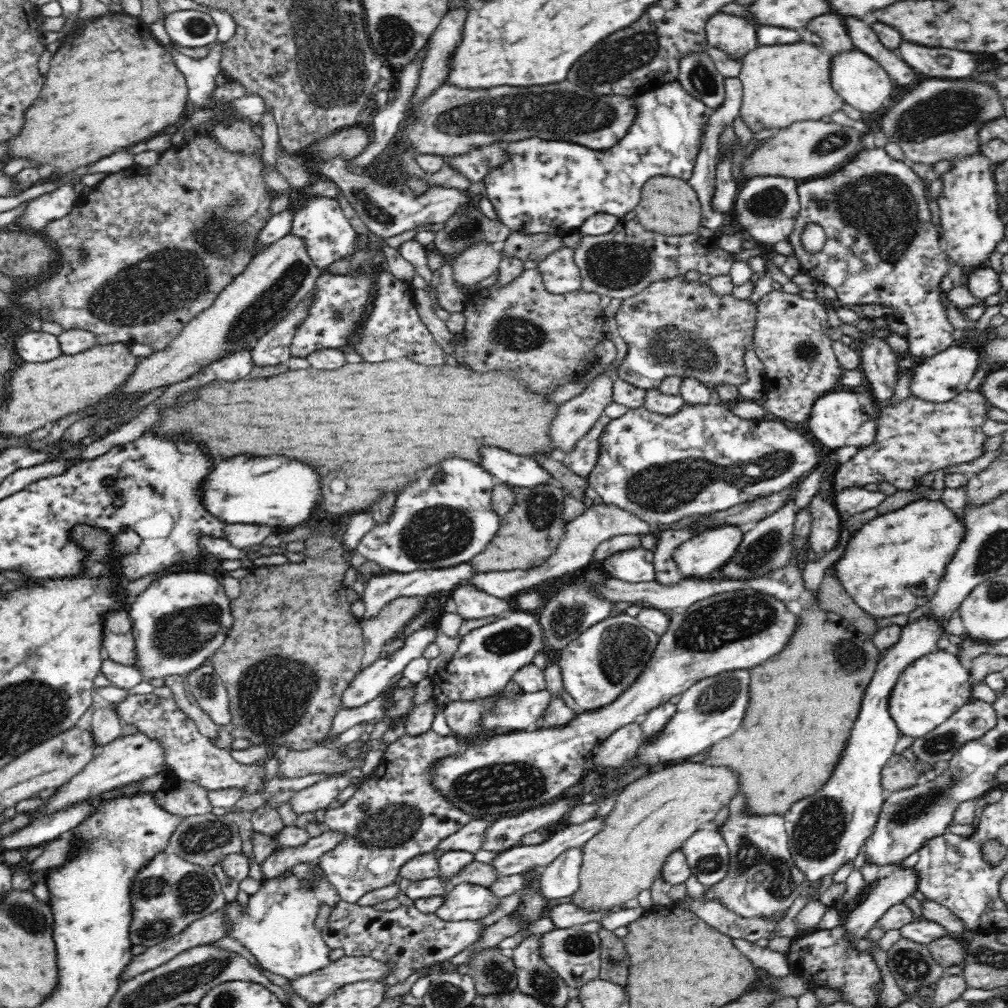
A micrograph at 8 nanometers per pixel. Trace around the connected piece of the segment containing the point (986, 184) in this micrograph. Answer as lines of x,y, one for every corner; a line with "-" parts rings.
980,152
954,157
949,163
950,169
941,175
942,188
937,198
942,241
948,256
965,272
988,263
995,247
1004,238
1005,226
997,200
991,160

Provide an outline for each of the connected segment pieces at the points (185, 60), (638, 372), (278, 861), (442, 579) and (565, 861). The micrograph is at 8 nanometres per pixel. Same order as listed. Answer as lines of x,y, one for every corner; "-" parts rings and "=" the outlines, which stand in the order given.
214,42
215,46
210,49
206,58
194,60
186,54
178,51
173,44
169,43
165,46
168,54
172,57
172,62
176,68
184,75
188,99
192,104
200,105
201,108
217,110
225,107
226,104
220,107
212,107
210,98
215,88
215,78
221,72
219,65
219,56
221,51
220,43
=
676,276
670,280
660,280
644,288
640,294
626,298
621,311
616,315
620,336
628,347
626,356
615,369
620,380
636,388
651,389
658,387
667,376
694,376
705,385
714,386
730,383
735,387
750,380
746,366
742,360
744,345
752,344
755,329
756,306
752,306
755,297
745,301
736,301
732,295
710,295
707,285
682,283
684,276
=
327,830
317,837
310,838
300,846
281,846
278,844
268,857
259,864
265,879
280,879
284,872
292,873
298,864
310,864
324,853
341,844
343,836
339,832
=
468,561
439,569
431,568
408,573
390,571
385,575
374,575
368,584
366,584
364,595
361,598
366,608
364,617
377,615
378,611
384,607
387,602
398,598
398,596
412,596
425,599
435,593
452,591
457,585
472,581
478,573
479,572
474,569
474,565
=
584,845
568,848
559,854
552,864
542,868
540,889
553,903
560,898
568,898
578,892
582,850
584,850

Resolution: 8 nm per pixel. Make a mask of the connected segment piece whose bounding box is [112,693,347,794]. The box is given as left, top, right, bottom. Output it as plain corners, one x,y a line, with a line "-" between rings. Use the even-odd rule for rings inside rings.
154,693
138,695
128,694
123,701
112,705
116,707
117,716
119,716
123,726
131,724
150,740
157,740
160,743
164,753
164,766
166,771
171,773
172,778
196,782
209,791
240,787
243,788
243,792
248,792
248,794
254,794
256,791
262,791
264,794
268,794
280,790
281,788
285,789
286,787
290,787
292,788
292,792
296,792
297,790
322,782
322,780
340,778
340,776
345,776
347,774
344,771
334,771
333,773
323,772
309,774
300,778
284,778
284,780
274,777
270,778
270,782
265,782
265,780
263,780
264,767
258,763
250,765
240,764
239,762
236,762
236,759
232,757
231,753
228,753
225,750
220,750
217,746
214,746
204,734
199,732
198,726
193,720
188,718
181,710
178,710
172,696
170,696
170,698
158,698
158,695
155,695

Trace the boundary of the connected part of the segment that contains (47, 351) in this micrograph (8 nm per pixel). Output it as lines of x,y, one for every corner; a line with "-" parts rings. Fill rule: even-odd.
26,331
11,346
21,362
47,363
61,354
57,336
42,331

